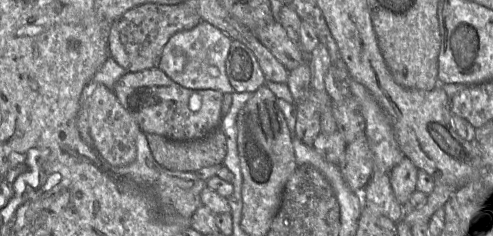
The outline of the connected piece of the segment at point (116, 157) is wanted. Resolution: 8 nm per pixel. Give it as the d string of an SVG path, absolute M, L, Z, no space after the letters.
M91 81L83 89L80 106L81 104L85 104L87 108L89 133L99 159L113 166L126 166L133 163L137 157L136 138L142 130L120 104L116 94L106 86Z

